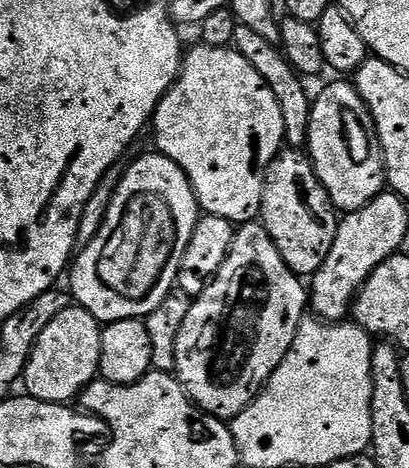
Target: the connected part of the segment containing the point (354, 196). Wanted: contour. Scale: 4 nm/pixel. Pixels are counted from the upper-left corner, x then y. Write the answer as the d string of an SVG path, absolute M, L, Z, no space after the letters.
M338 81L342 83L330 83L323 89L319 95L310 104L310 128L308 129L308 137L306 142L308 144L308 158L314 165L314 172L319 181L324 185L324 189L328 193L328 197L333 201L335 208L339 212L349 213L352 211L358 211L364 205L368 205L372 202L376 196L383 194L386 187L386 166L382 160L382 147L378 144L378 130L374 128L374 118L370 115L370 108L366 106L366 102L358 96L358 90L355 89L353 82L350 81Z

